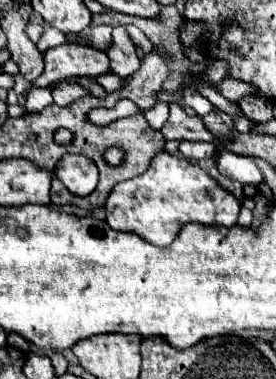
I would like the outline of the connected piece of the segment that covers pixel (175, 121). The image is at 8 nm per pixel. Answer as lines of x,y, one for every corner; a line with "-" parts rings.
179,104
169,106
169,120
161,128
165,140
201,140
215,142
213,134
207,130
199,116
189,116

